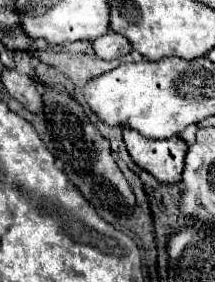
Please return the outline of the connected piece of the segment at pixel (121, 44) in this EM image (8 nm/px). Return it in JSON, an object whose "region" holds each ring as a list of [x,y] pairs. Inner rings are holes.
{"region":[[[108,31],[106,35],[98,37],[94,43],[94,51],[100,59],[104,61],[112,61],[112,59],[118,59],[118,57],[124,57],[132,51],[132,45],[130,41],[120,35],[120,33],[114,33],[114,31]]]}

